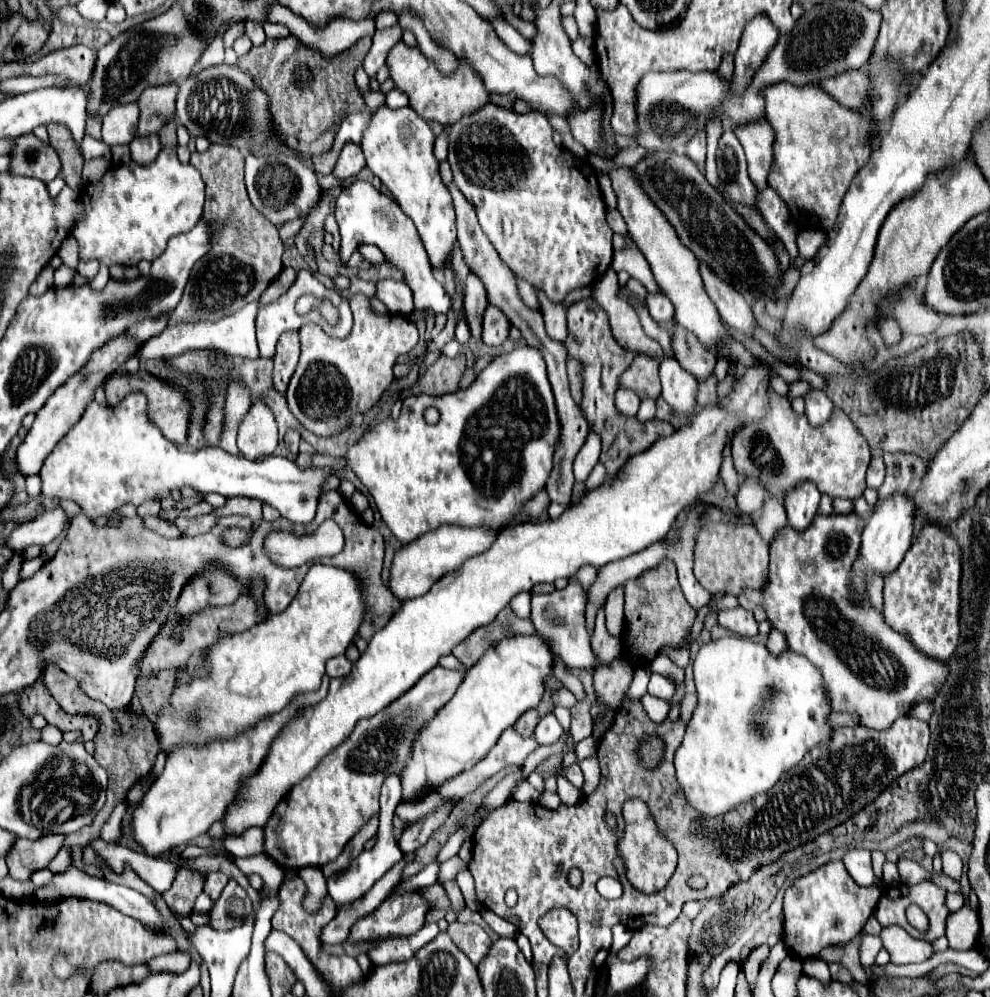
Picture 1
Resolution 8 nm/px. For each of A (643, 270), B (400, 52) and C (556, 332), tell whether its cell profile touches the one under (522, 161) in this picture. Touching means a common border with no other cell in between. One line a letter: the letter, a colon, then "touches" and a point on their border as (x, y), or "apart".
A: touches (611, 258)
B: touches (470, 114)
C: touches (548, 297)

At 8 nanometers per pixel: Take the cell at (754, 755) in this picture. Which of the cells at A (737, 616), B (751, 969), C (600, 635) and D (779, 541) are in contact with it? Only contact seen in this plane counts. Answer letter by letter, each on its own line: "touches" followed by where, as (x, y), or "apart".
A: touches (743, 637)
B: apart
C: apart
D: touches (820, 673)

